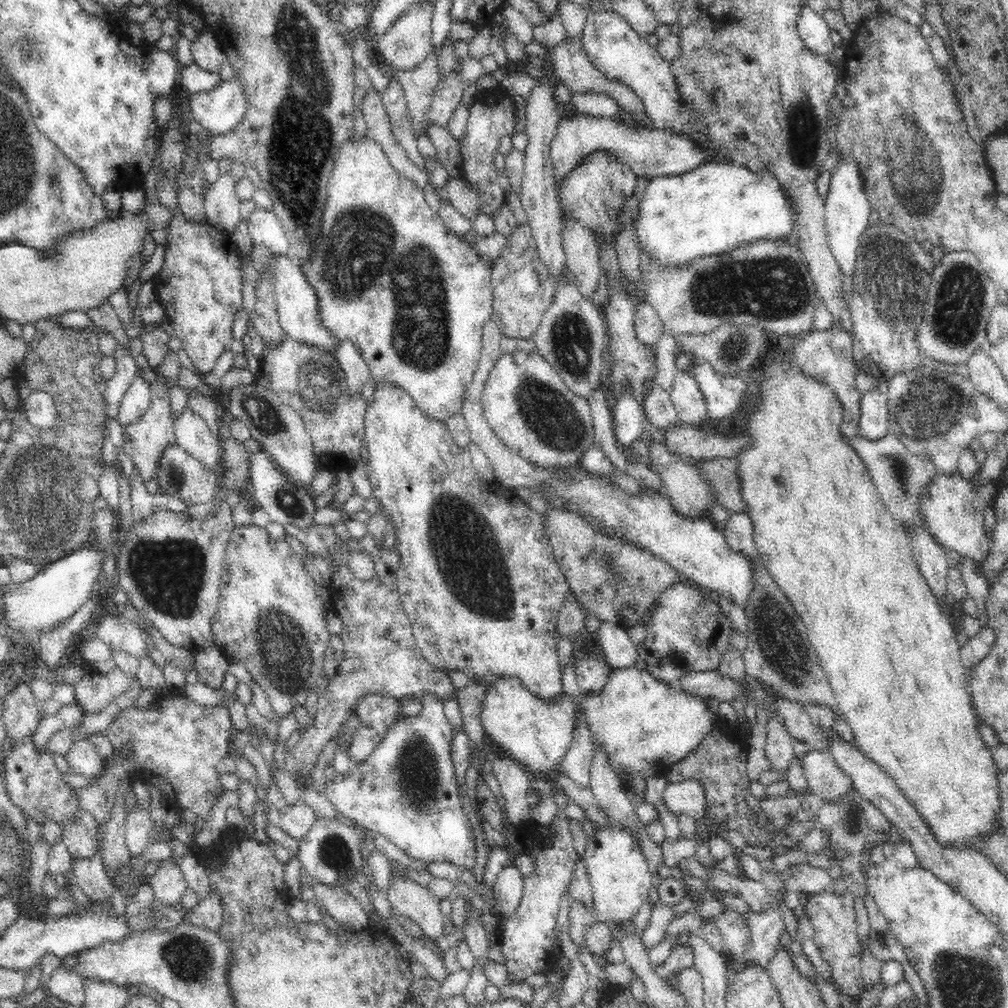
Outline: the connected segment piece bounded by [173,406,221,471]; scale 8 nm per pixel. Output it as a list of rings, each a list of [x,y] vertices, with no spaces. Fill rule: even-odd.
[[[186,407],[177,418],[174,416],[175,443],[200,461],[204,467],[218,471],[221,464],[221,447],[218,435],[213,434],[204,419]]]

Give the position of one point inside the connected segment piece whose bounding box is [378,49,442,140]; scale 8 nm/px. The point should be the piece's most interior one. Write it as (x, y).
(419, 84)

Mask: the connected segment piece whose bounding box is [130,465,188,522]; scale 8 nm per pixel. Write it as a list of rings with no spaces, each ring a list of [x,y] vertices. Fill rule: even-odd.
[[[134,466],[134,478],[130,486],[131,510],[135,521],[142,521],[146,516],[158,510],[172,510],[177,513],[187,514],[187,504],[178,497],[168,497],[160,494],[150,494],[145,487],[144,478],[140,477],[138,467]]]

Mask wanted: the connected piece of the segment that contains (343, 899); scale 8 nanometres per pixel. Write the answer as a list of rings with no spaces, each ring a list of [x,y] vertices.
[[[317,881],[311,888],[314,891],[318,912],[325,911],[334,921],[351,924],[356,931],[368,926],[364,907],[344,888],[328,886]]]

